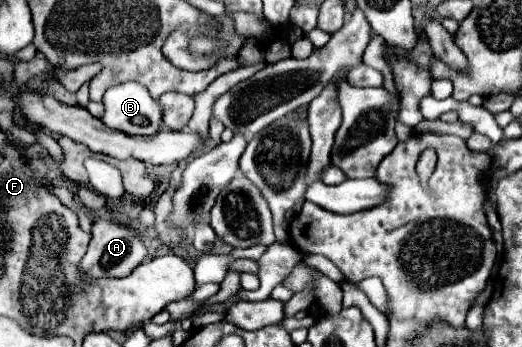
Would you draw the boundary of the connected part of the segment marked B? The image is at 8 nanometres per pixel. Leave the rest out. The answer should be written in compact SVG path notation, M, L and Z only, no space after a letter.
M125 82L109 88L103 96L103 104L105 114L101 122L129 136L155 134L163 122L161 104L137 82Z

